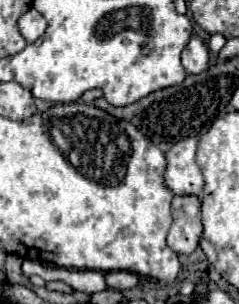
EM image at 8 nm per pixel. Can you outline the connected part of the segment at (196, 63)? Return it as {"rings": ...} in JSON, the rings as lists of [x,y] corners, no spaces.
{"rings":[[[194,35],[182,51],[182,65],[186,73],[202,73],[204,69],[208,69],[208,47],[200,37]]]}

